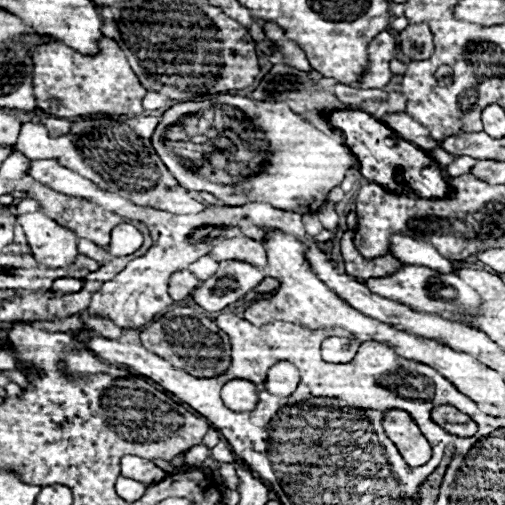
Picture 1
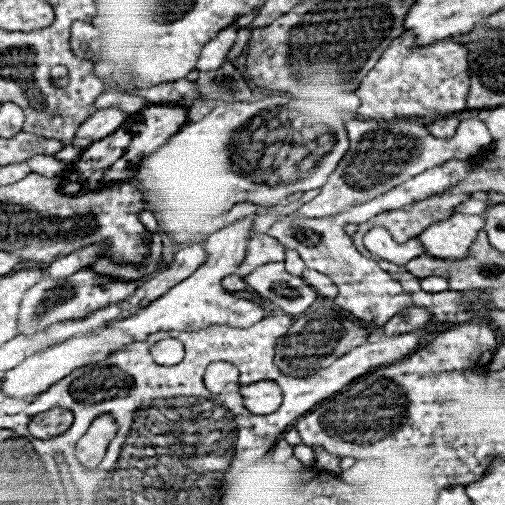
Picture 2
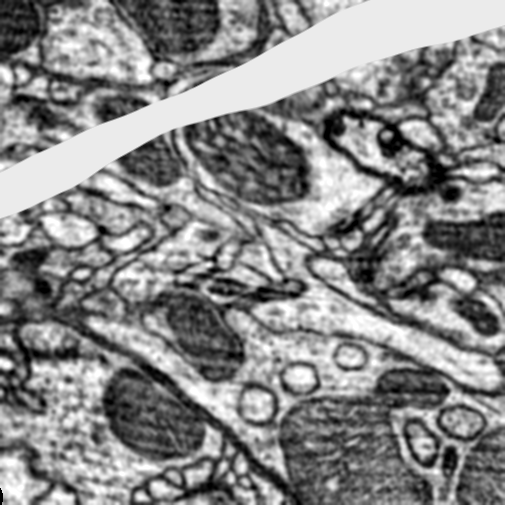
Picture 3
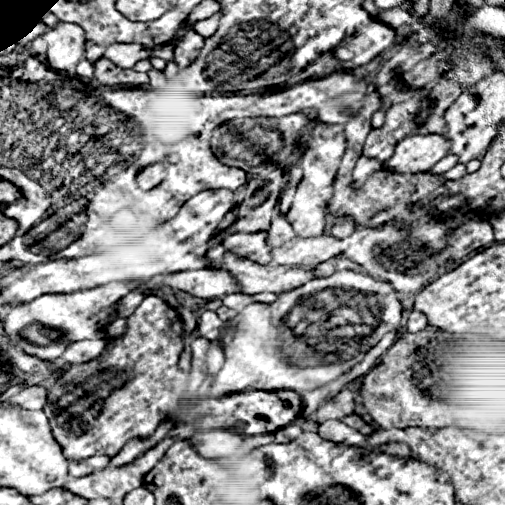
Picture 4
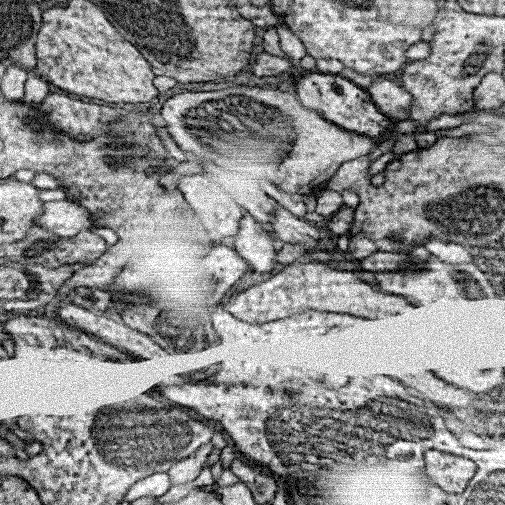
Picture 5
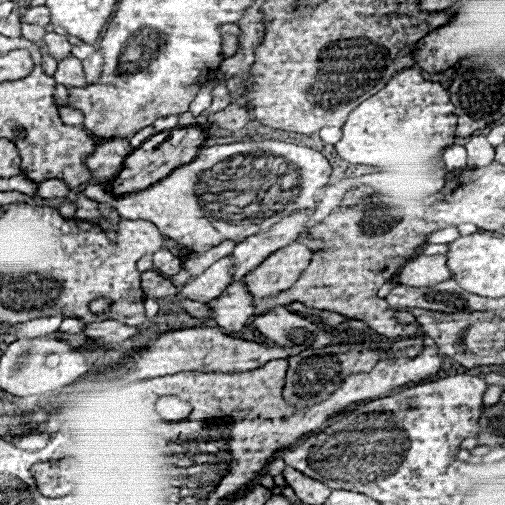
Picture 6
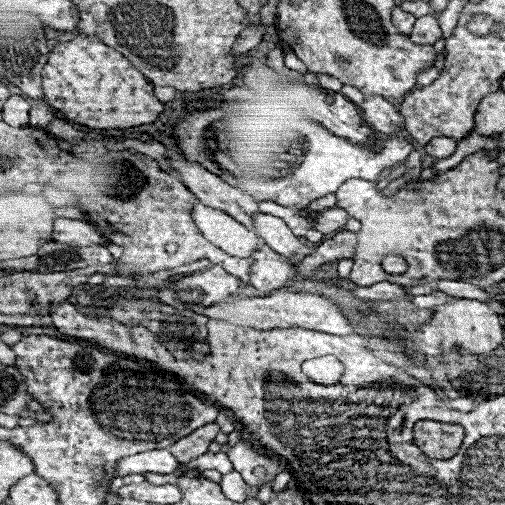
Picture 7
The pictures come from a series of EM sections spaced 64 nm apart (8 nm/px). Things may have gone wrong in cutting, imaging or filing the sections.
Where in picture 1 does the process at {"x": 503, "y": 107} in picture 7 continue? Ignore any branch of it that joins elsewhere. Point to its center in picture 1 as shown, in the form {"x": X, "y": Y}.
{"x": 497, "y": 125}

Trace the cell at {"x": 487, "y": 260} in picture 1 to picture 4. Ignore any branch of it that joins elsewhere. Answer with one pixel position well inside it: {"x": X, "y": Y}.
{"x": 32, "y": 398}

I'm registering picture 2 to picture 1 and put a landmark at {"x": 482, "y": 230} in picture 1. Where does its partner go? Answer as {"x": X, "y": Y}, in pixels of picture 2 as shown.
{"x": 22, "y": 230}

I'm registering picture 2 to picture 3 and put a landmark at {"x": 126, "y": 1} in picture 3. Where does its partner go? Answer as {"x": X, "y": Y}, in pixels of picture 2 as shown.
{"x": 382, "y": 34}

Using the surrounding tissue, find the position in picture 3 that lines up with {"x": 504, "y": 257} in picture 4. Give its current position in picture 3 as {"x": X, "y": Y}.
{"x": 56, "y": 60}

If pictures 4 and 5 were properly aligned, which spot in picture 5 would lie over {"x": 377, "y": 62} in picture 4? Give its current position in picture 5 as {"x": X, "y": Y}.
{"x": 37, "y": 312}

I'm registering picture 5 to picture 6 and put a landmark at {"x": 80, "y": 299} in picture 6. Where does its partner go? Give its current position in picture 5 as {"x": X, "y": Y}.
{"x": 413, "y": 231}

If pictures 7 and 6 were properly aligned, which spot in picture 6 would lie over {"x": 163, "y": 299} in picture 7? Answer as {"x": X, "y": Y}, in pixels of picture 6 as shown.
{"x": 333, "y": 339}

